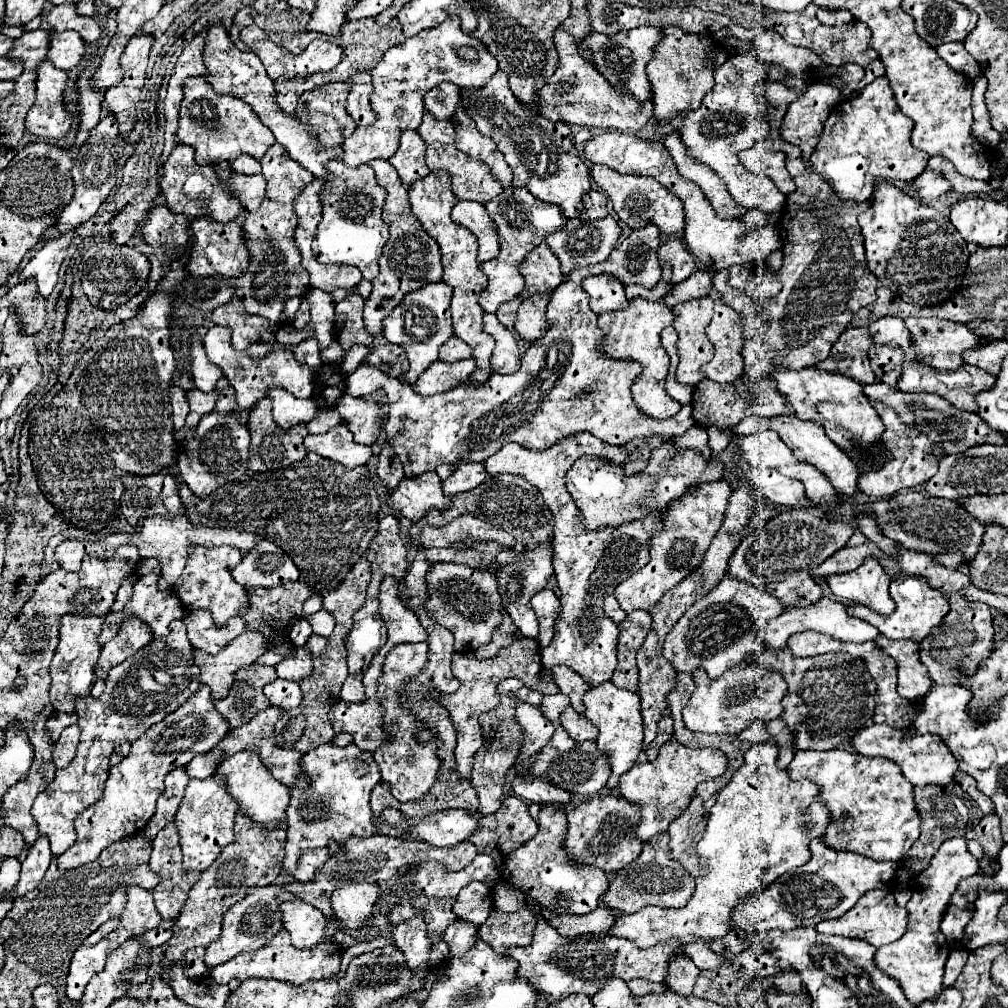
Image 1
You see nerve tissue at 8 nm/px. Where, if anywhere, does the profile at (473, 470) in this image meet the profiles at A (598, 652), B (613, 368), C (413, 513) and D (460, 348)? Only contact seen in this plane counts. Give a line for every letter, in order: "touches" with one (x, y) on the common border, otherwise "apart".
A: touches (485, 469)
B: touches (469, 462)
C: touches (444, 490)
D: apart

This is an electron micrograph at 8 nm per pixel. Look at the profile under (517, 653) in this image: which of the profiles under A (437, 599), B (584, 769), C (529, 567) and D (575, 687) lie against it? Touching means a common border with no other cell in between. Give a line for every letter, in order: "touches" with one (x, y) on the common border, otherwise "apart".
A: touches (463, 652)
B: touches (551, 693)
C: touches (529, 637)
D: touches (556, 685)

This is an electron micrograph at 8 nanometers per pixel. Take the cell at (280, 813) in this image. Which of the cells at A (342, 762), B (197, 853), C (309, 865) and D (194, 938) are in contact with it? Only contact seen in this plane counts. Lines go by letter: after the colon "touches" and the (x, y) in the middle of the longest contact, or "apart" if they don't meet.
A: touches (288, 805)
B: touches (227, 791)
C: apart
D: touches (259, 824)

